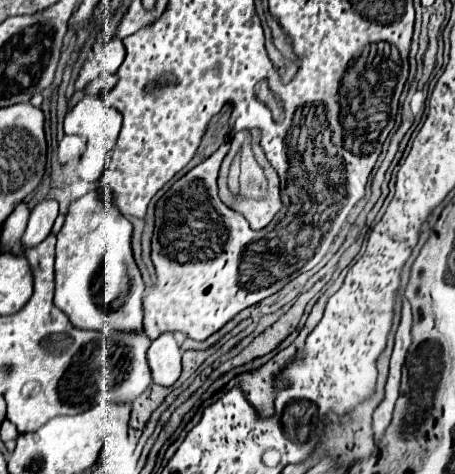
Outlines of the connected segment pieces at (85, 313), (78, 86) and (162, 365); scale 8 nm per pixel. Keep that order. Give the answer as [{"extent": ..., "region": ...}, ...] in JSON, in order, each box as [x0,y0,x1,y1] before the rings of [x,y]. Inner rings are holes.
[{"extent":[55,192,143,334],"region":[[[89,192],[77,200],[71,202],[69,212],[67,212],[67,220],[61,228],[61,232],[57,234],[57,260],[55,260],[55,306],[61,308],[69,322],[75,328],[81,330],[99,330],[103,334],[111,334],[111,332],[139,332],[141,330],[141,322],[143,322],[143,280],[139,274],[137,264],[133,262],[133,254],[131,254],[131,244],[129,246],[121,246],[121,248],[129,248],[125,250],[127,258],[121,260],[123,268],[119,268],[119,280],[115,280],[113,290],[109,292],[105,288],[103,282],[103,266],[105,266],[105,252],[107,252],[107,240],[109,236],[115,236],[115,242],[125,242],[127,238],[131,240],[131,222],[125,220],[115,208],[109,208],[109,204],[103,198],[103,192]]]},{"extent":[75,60,99,92],"region":[[[85,60],[77,80],[75,80],[75,92],[85,90],[91,82],[95,82],[99,78],[99,64],[95,60]]]},{"extent":[147,334,181,388],"region":[[[163,334],[151,342],[147,350],[147,362],[151,368],[153,384],[171,388],[181,374],[181,348],[173,334]]]}]

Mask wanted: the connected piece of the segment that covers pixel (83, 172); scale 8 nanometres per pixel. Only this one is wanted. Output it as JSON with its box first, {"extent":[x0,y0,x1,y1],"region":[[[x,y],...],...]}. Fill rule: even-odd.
{"extent":[65,96,121,180],"region":[[[83,96],[77,106],[67,114],[65,118],[65,132],[77,132],[81,136],[87,136],[87,150],[77,166],[77,172],[85,180],[99,180],[103,174],[103,166],[107,162],[109,150],[115,146],[117,134],[121,130],[121,114],[113,110],[103,98],[93,98],[93,96]]]}

